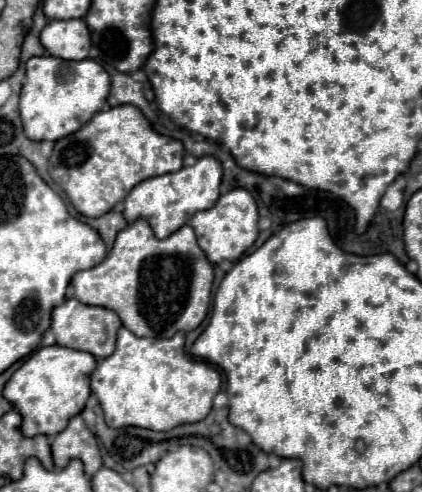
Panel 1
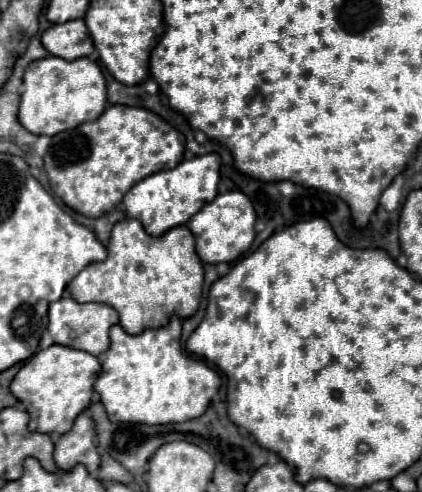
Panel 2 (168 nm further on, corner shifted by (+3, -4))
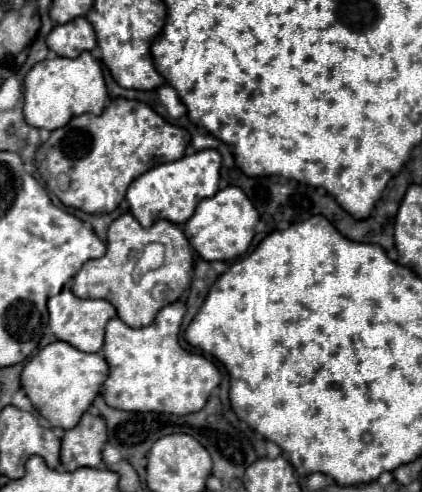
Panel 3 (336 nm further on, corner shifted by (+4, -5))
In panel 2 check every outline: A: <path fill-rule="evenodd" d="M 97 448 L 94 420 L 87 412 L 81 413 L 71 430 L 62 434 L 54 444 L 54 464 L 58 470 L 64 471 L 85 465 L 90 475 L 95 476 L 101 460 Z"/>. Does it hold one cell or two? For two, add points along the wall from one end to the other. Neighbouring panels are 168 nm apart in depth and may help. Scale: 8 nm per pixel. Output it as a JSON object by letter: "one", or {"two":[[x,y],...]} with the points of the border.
{"A":"one"}

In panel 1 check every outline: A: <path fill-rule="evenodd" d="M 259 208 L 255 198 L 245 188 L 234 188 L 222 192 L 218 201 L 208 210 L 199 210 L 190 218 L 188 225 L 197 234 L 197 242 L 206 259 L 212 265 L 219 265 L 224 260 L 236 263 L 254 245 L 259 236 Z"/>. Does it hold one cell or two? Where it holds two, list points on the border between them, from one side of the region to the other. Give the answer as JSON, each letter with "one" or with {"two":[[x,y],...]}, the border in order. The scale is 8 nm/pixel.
{"A":"one"}

